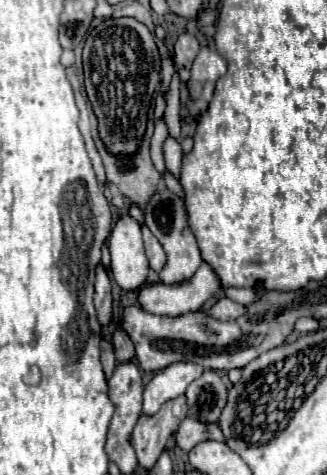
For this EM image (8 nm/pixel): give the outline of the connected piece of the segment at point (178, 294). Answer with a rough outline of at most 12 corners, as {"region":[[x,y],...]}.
{"region":[[208,264],[180,284],[146,284],[140,308],[178,316],[196,312],[220,290]]}

